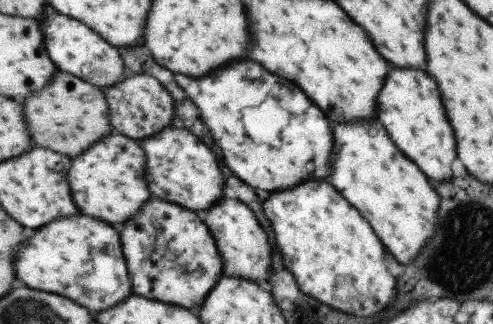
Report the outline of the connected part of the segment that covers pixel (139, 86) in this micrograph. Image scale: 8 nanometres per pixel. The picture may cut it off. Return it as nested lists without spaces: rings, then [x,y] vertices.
[[[131,74],[123,82],[103,90],[110,105],[110,118],[115,132],[143,142],[176,125],[175,98],[170,90],[150,74]]]

